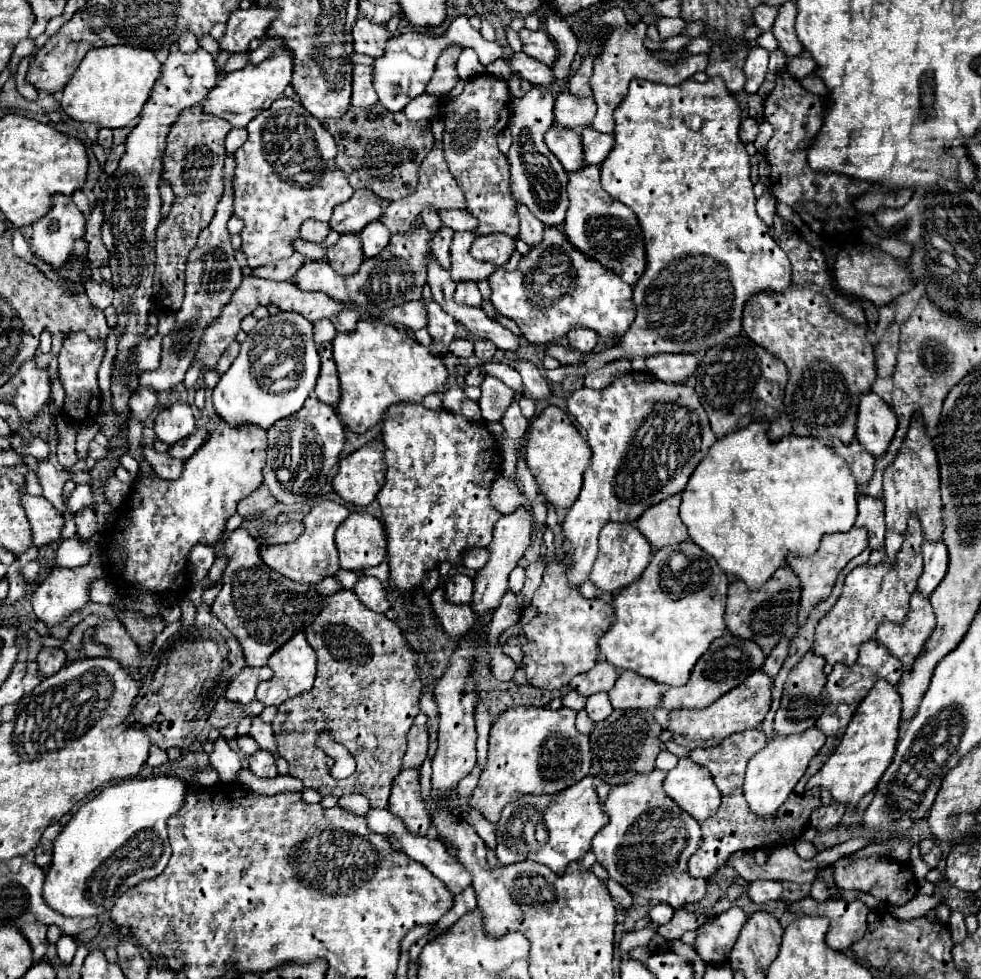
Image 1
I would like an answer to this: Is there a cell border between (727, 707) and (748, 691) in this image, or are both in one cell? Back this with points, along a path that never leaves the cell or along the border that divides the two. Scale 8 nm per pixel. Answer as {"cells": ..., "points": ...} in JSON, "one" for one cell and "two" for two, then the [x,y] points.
{"cells":"one","points":[[735,694]]}

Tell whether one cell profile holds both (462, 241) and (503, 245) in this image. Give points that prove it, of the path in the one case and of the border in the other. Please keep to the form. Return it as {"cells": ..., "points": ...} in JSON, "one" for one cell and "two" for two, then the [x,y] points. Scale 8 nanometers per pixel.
{"cells":"two","points":[[476,236],[475,241],[473,242],[473,245],[470,249],[471,256],[475,258],[475,260],[479,260],[479,262],[491,263],[498,267]]}

